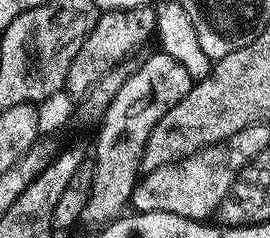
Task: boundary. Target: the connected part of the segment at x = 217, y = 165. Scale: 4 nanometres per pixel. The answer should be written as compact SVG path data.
M230 146L205 149L197 158L179 160L177 164L161 169L160 175L143 175L132 190L129 207L135 213L167 212L189 220L209 221L210 215L213 217L217 213L218 207L230 193L232 182L243 166L243 161L238 161L237 154Z

